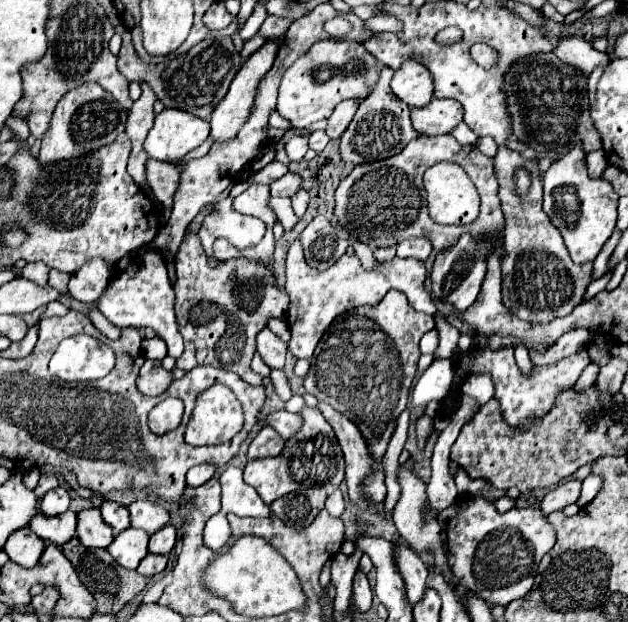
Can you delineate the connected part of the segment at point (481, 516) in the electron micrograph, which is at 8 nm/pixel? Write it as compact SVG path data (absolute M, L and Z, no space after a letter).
M475 496L445 526L455 582L473 590L487 604L507 606L533 588L541 558L553 548L555 532L537 508L511 508L499 514L491 500Z

